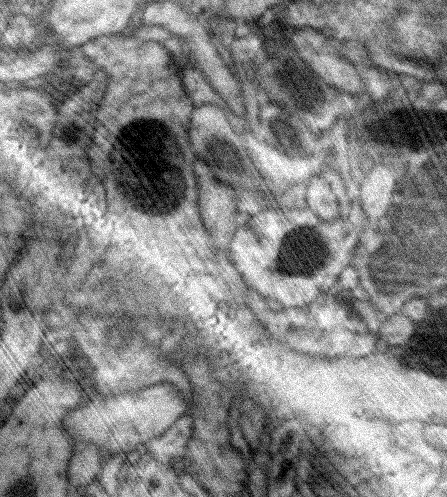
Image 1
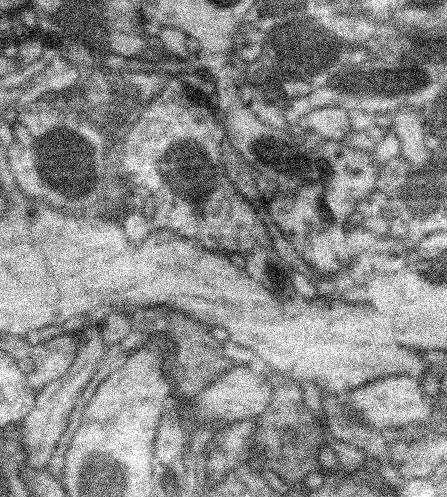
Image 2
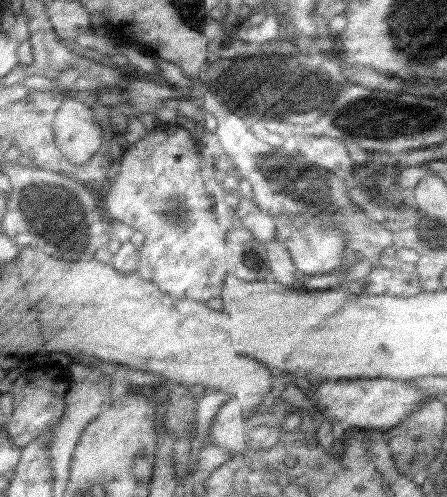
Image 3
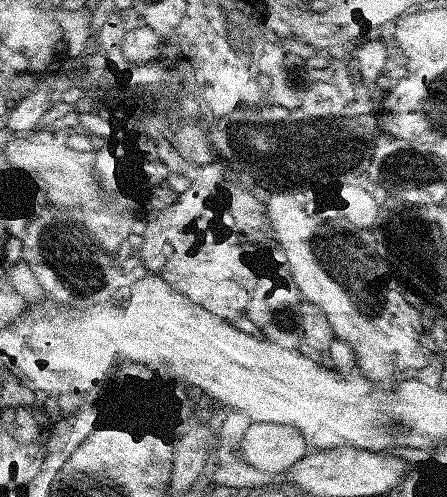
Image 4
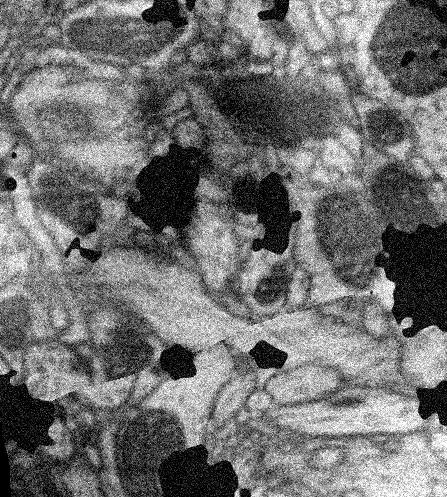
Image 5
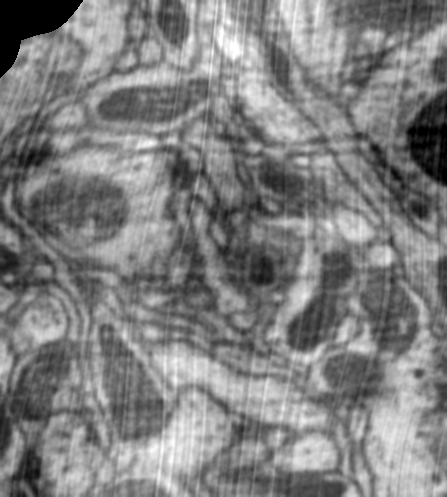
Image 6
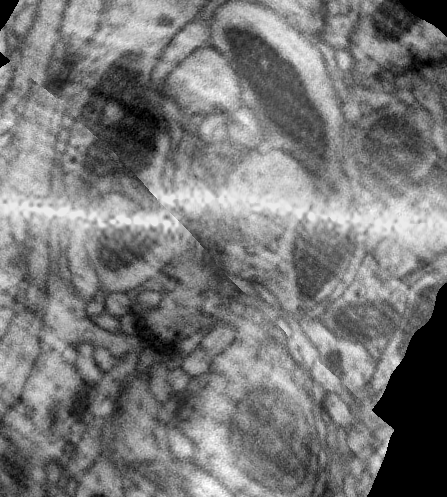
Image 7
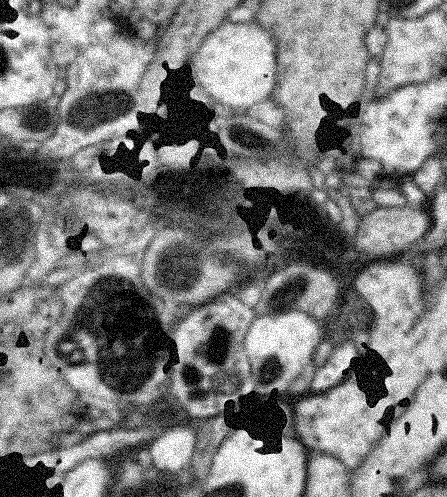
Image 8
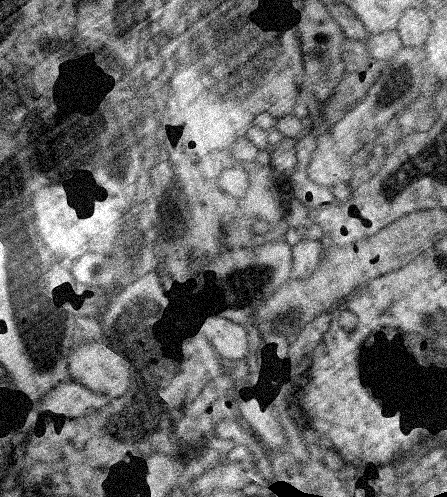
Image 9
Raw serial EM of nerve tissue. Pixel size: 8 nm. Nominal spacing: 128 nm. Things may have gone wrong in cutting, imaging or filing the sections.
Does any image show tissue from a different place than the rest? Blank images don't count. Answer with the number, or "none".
8

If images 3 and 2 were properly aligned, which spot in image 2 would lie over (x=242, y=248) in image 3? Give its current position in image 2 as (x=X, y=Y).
(x=261, y=245)

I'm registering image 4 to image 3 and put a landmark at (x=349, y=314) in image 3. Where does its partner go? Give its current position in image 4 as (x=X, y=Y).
(x=377, y=395)

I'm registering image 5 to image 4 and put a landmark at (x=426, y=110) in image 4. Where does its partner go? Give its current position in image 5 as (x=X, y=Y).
(x=388, y=58)

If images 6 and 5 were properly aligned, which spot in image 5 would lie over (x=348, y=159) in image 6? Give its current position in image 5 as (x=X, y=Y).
(x=318, y=78)

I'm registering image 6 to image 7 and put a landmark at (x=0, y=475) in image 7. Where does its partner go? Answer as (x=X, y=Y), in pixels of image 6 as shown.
(x=259, y=27)

